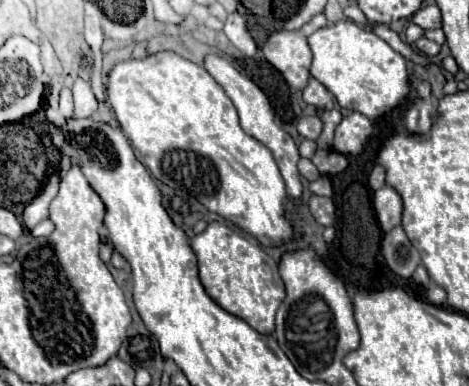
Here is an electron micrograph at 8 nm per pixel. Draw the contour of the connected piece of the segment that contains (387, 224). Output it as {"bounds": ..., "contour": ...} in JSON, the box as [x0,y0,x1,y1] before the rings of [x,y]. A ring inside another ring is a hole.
{"bounds":[373,186,401,234],"contour":[[[383,186],[373,194],[373,206],[383,234],[401,224],[401,196],[391,186]]]}

